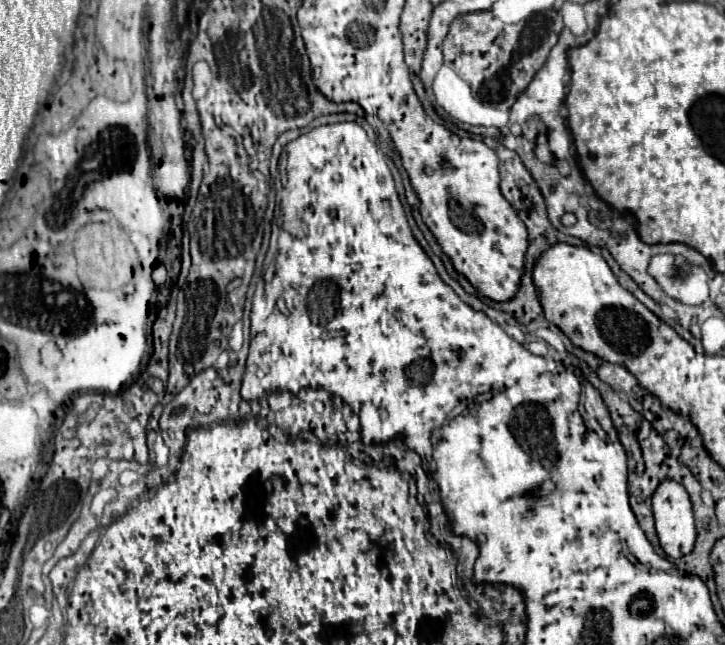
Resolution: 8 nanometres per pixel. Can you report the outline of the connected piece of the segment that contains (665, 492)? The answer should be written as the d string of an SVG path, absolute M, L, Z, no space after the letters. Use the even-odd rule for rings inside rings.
M665 478L663 482L659 482L659 486L653 492L651 508L653 508L653 516L655 516L657 536L659 536L659 542L661 542L661 548L665 550L665 554L671 558L689 554L695 544L695 520L693 520L693 504L691 504L691 498L689 498L685 486L671 478Z

